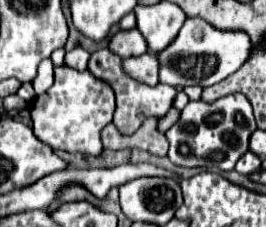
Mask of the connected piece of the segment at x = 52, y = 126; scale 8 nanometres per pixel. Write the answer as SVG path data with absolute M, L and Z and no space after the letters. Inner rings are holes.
M67 65L55 67L55 81L45 95L37 95L29 103L35 135L53 149L67 153L83 153L99 157L103 151L101 129L111 123L115 111L115 95L109 83L97 79L91 71L73 71Z

